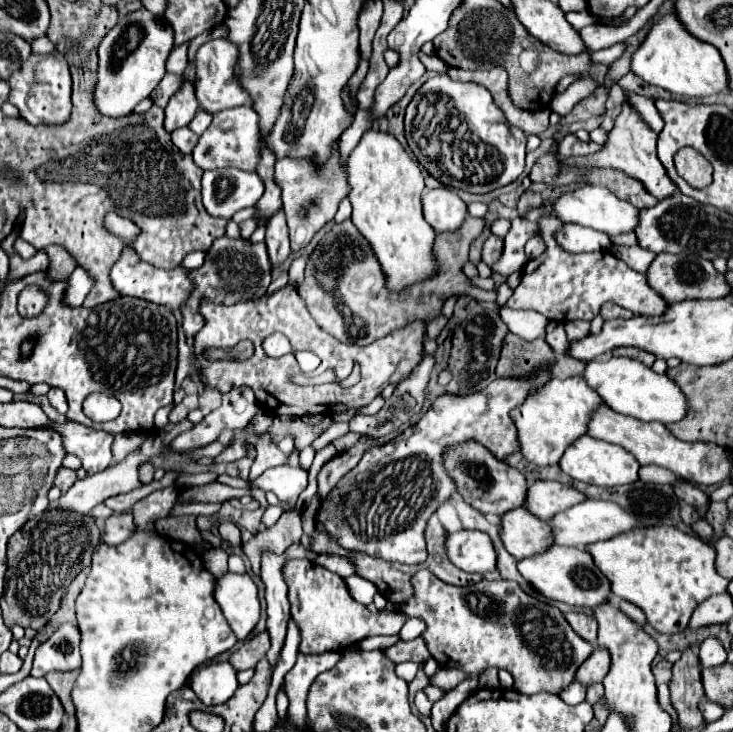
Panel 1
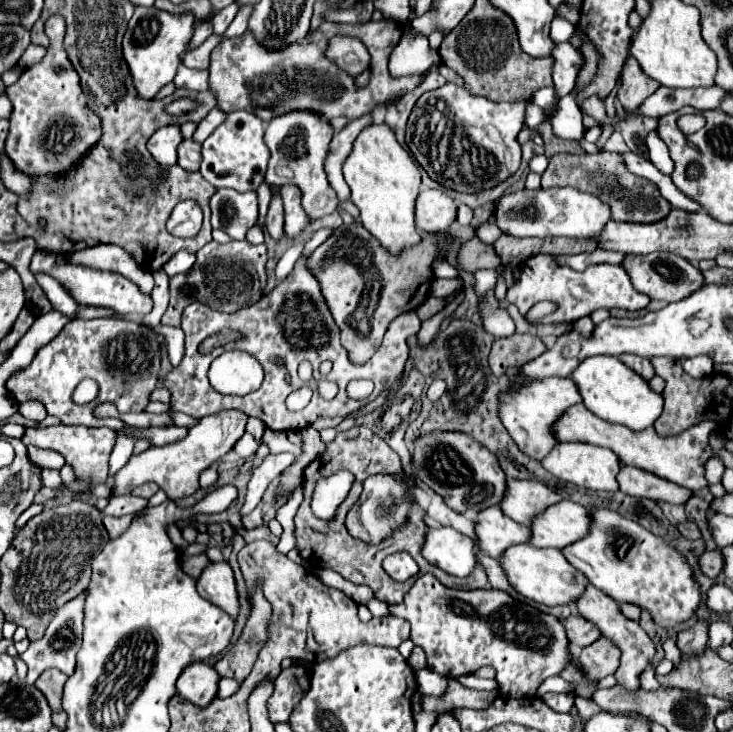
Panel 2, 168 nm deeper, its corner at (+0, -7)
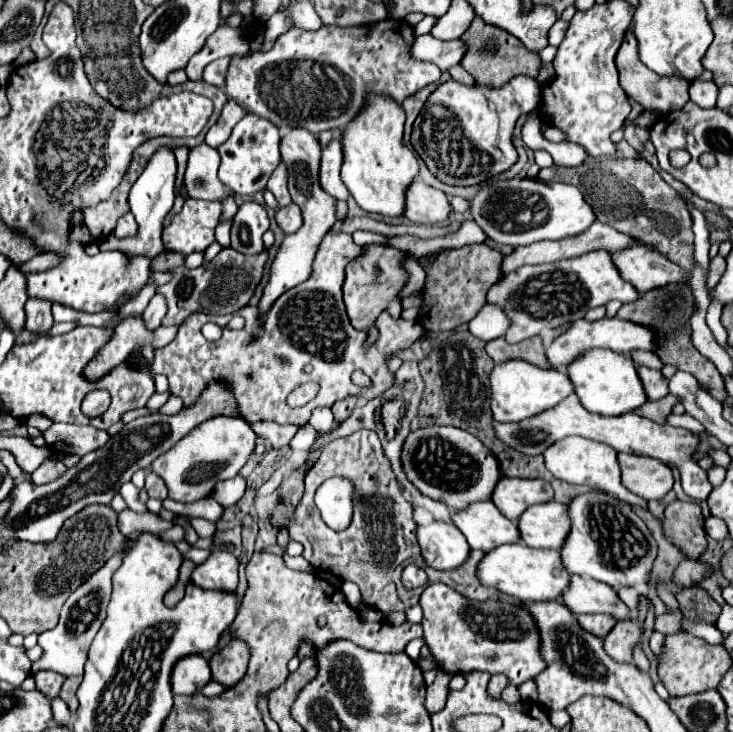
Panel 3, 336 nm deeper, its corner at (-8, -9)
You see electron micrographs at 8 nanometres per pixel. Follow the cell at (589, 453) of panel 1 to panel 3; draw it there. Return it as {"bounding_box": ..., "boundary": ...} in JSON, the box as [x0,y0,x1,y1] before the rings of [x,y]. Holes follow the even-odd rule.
{"bounding_box":[544,437,648,509],"boundary":[[[566,437],[566,439],[560,439],[558,443],[550,445],[544,451],[544,459],[546,459],[546,469],[556,479],[612,493],[618,499],[622,499],[622,501],[626,501],[630,505],[638,505],[642,509],[648,507],[642,497],[636,497],[634,493],[626,491],[626,487],[620,483],[620,467],[618,467],[616,451],[612,447],[608,447],[608,445],[604,445],[604,443],[590,441],[590,439],[584,439],[584,437]]]}

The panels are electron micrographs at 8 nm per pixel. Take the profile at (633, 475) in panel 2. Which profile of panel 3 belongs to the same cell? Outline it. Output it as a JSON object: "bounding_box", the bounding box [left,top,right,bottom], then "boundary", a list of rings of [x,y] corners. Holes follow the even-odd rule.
{"bounding_box":[618,453,672,501],"boundary":[[[618,453],[622,485],[648,501],[662,499],[672,489],[672,469],[658,459]]]}

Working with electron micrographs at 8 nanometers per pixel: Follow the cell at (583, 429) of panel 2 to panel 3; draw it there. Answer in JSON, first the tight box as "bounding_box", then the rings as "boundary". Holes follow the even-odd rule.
{"bounding_box":[494,395,712,501],"boundary":[[[568,395],[558,407],[552,407],[550,411],[542,411],[542,415],[532,415],[530,419],[524,419],[522,423],[494,423],[494,433],[496,439],[510,449],[516,449],[522,455],[542,455],[546,447],[556,443],[562,437],[570,435],[580,435],[592,441],[600,441],[616,449],[618,453],[634,453],[634,455],[648,455],[654,459],[662,459],[666,465],[676,465],[680,469],[682,477],[682,487],[684,493],[696,501],[708,499],[712,485],[706,477],[706,471],[698,467],[696,461],[692,461],[692,455],[696,451],[698,439],[692,431],[672,427],[672,425],[658,425],[650,419],[644,419],[640,415],[618,415],[618,417],[604,417],[604,415],[594,415],[586,411],[576,395]]]}

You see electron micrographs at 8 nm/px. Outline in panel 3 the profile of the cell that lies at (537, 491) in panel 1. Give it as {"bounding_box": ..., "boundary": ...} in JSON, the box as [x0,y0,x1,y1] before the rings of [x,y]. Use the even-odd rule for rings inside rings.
{"bounding_box":[490,475,552,523],"boundary":[[[500,475],[494,487],[494,495],[490,499],[502,515],[506,515],[510,521],[516,523],[526,507],[550,501],[552,487],[542,479],[520,479]]]}

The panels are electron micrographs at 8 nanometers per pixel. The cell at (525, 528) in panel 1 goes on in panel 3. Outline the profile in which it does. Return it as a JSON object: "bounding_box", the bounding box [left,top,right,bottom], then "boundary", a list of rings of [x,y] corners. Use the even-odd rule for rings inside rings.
{"bounding_box":[452,501,518,551],"boundary":[[[492,501],[470,503],[466,509],[452,513],[452,523],[464,533],[470,549],[492,551],[504,543],[518,543],[516,523],[506,519]]]}

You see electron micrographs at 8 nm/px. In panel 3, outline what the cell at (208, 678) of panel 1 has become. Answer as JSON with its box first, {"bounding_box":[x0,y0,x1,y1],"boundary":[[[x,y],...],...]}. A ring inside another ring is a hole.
{"bounding_box":[170,655,210,695],"boundary":[[[186,655],[186,659],[178,659],[178,663],[174,663],[170,687],[174,695],[194,695],[196,689],[210,681],[210,675],[208,661],[202,655]]]}

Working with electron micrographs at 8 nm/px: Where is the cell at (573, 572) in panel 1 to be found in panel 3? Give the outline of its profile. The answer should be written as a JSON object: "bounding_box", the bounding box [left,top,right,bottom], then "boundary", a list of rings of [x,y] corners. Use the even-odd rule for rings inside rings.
{"bounding_box":[476,543,568,601],"boundary":[[[510,543],[488,551],[476,567],[478,581],[484,587],[494,587],[500,593],[514,595],[522,601],[552,601],[568,587],[568,571],[562,567],[560,553],[554,549],[534,549],[524,543]]]}

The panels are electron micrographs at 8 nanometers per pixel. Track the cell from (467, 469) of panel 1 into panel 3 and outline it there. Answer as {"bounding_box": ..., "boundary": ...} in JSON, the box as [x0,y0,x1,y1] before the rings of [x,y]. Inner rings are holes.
{"bounding_box":[400,425,500,511],"boundary":[[[430,425],[412,431],[402,445],[400,459],[408,481],[412,481],[420,493],[442,501],[452,511],[460,511],[472,501],[490,499],[500,475],[498,461],[482,441],[458,427]]]}

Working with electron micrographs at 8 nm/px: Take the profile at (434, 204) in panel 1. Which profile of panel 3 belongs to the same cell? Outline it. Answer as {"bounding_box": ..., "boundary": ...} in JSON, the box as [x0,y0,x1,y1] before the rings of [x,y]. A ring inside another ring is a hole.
{"bounding_box":[406,183,450,223],"boundary":[[[412,183],[406,189],[406,211],[412,223],[444,223],[450,215],[450,201],[448,197],[424,183]]]}

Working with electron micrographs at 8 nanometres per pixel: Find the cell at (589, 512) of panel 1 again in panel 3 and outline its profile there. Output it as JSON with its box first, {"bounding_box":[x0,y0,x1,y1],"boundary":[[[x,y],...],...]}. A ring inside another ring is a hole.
{"bounding_box":[518,501,570,551],"boundary":[[[558,501],[530,505],[518,519],[518,531],[522,543],[528,547],[546,547],[558,551],[570,531],[566,505]]]}

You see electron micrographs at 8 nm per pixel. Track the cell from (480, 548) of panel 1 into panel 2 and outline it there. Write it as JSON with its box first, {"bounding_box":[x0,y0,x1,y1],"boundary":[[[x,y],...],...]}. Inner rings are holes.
{"bounding_box":[422,512,476,577],"boundary":[[[427,512],[424,518],[428,526],[422,555],[436,567],[454,577],[468,577],[474,571],[476,557],[472,553],[470,537],[458,533],[448,525],[440,525]]]}

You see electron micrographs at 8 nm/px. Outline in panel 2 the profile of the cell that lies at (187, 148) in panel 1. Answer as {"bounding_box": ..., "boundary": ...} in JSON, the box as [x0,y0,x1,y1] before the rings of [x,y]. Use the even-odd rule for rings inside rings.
{"bounding_box":[178,139,202,171],"boundary":[[[184,139],[178,145],[178,165],[186,171],[198,171],[200,161],[202,161],[202,153],[200,153],[202,145],[192,141],[192,139]]]}

